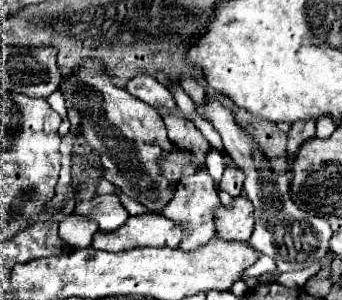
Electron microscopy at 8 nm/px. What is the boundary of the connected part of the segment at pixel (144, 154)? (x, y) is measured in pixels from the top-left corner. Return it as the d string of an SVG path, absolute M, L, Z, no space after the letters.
M94 59L86 61L70 81L62 81L60 91L64 93L64 99L80 111L84 125L82 137L92 149L100 151L104 179L108 179L126 197L136 199L148 211L162 213L174 191L164 183L164 177L160 177L160 155L172 151L172 145L158 111L132 97L126 89L114 87L112 77L106 75L102 65Z

